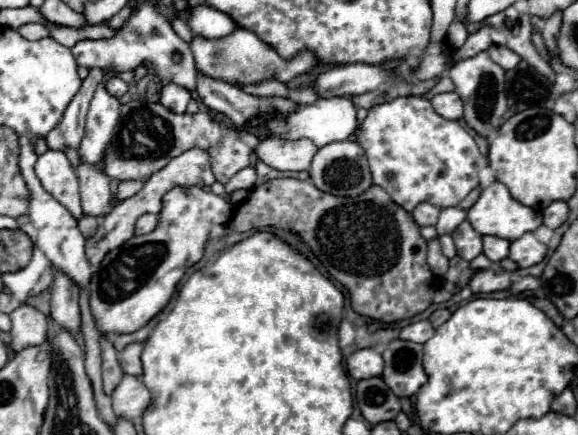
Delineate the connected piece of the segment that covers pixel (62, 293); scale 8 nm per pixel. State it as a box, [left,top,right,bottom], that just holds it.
[50,268,80,332]

